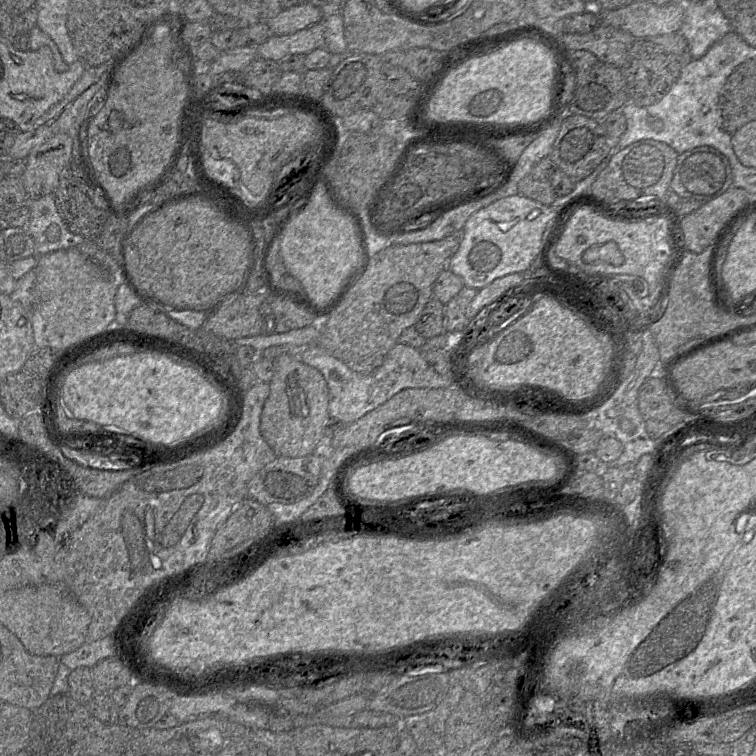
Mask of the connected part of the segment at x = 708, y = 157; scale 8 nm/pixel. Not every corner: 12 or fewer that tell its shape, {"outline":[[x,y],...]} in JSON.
{"outline":[[701,146],[678,155],[670,189],[700,203],[733,186],[727,157]]}

